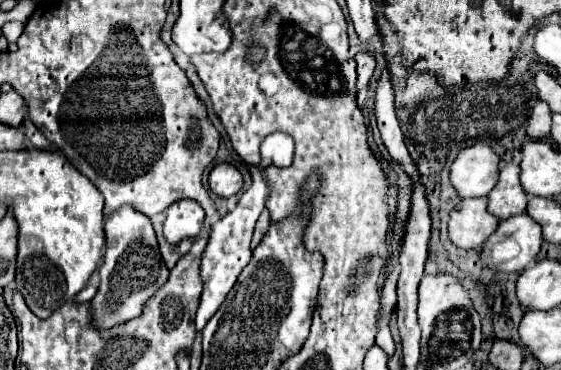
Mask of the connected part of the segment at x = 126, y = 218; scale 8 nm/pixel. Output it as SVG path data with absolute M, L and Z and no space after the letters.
M123 205L115 213L107 215L105 235L107 235L107 249L103 265L99 269L101 285L91 305L95 311L95 325L109 329L117 323L125 323L137 317L141 313L145 299L149 299L149 295L153 295L167 281L169 269L163 267L163 259L149 217L139 213L135 207Z

